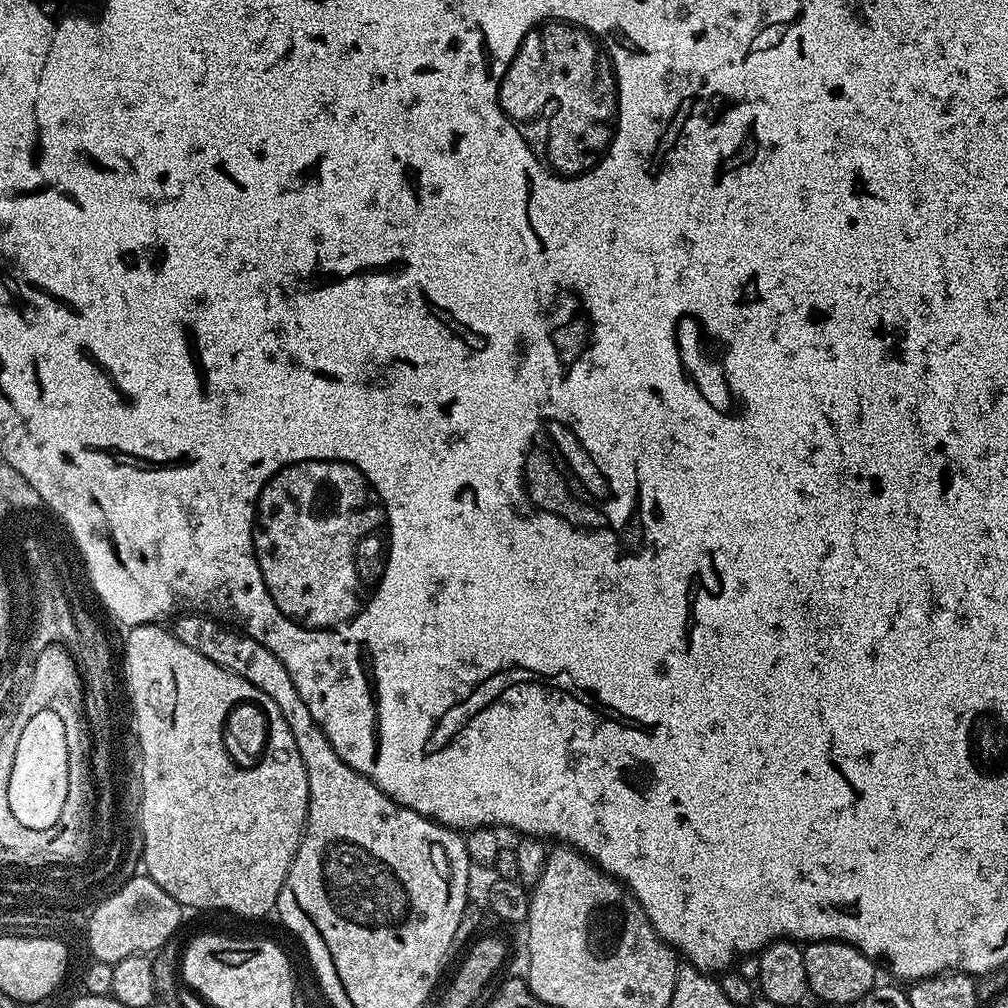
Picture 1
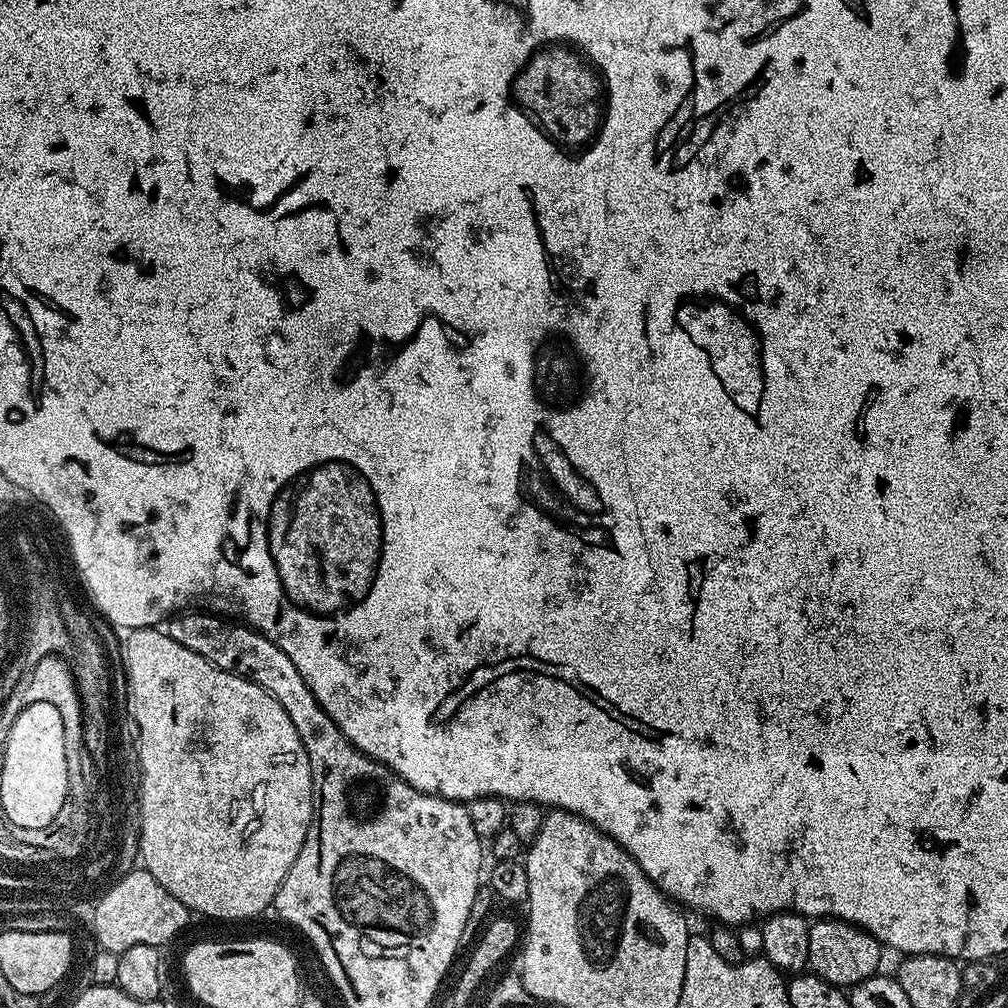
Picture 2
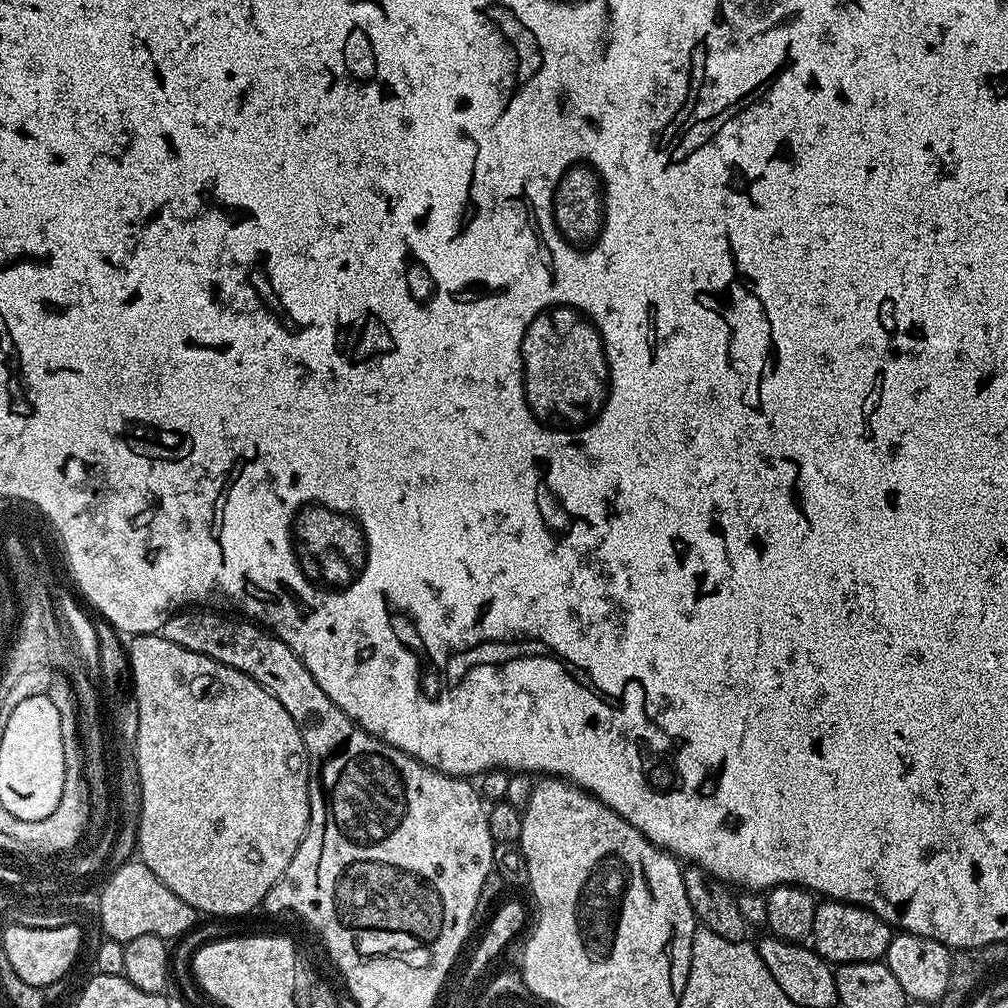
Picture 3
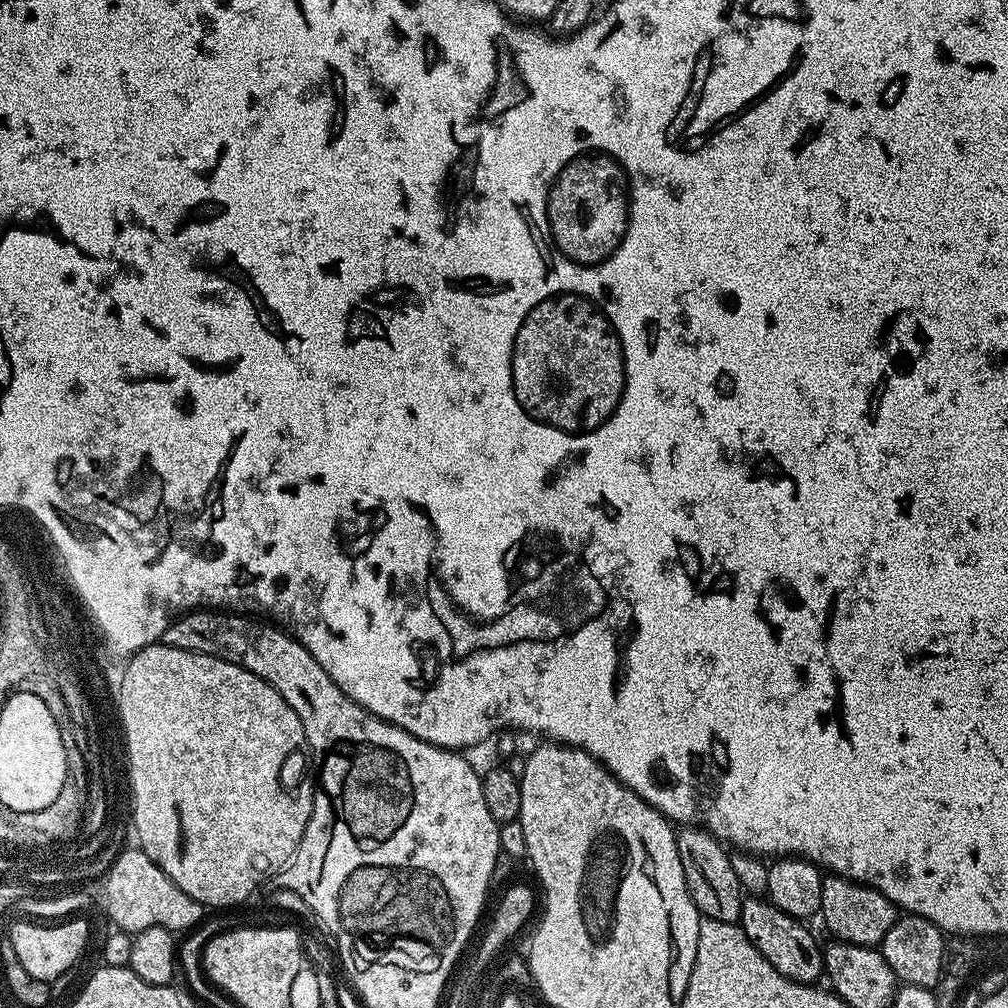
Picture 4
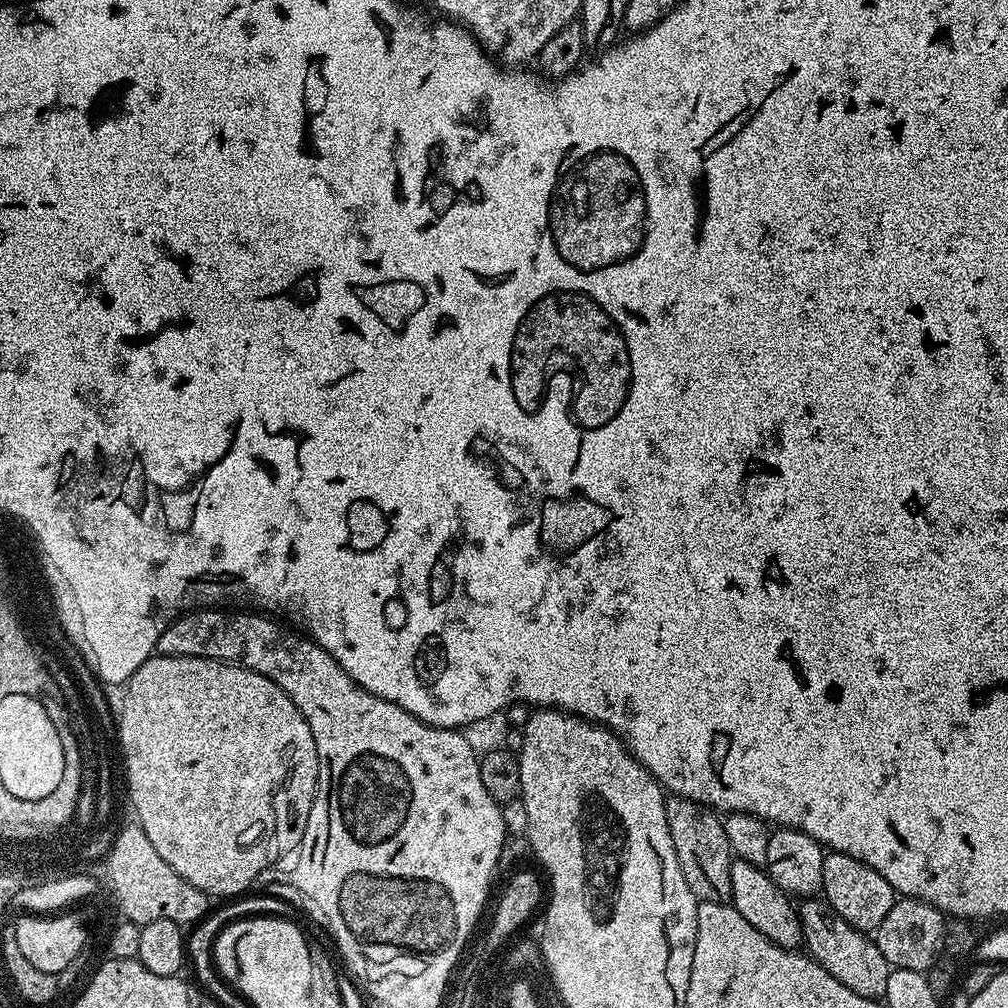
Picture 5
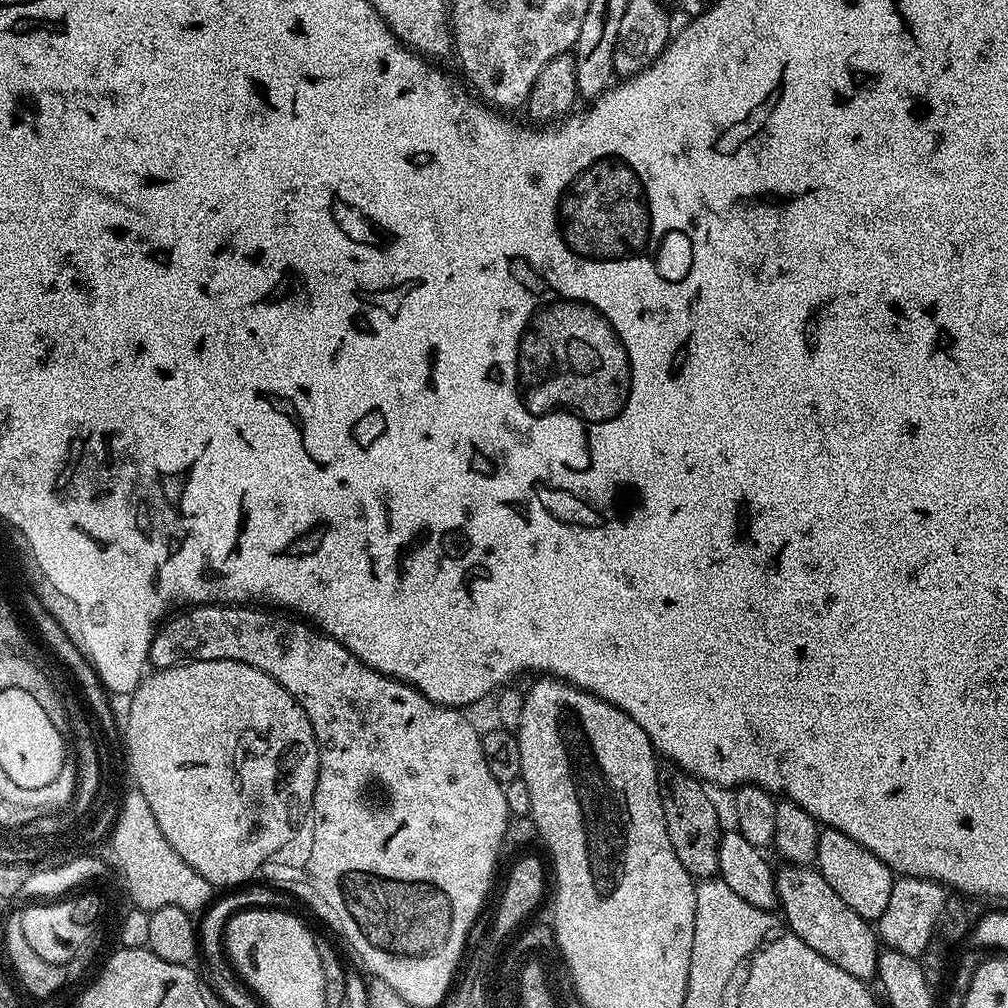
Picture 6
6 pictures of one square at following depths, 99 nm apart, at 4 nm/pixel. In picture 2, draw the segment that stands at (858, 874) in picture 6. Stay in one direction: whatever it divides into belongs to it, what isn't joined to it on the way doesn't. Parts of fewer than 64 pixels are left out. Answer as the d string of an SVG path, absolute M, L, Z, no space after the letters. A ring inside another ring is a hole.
M816 918L809 923L810 954L808 968L826 982L845 990L851 990L855 984L877 975L880 968L882 945L865 928L859 928L845 920L835 918Z

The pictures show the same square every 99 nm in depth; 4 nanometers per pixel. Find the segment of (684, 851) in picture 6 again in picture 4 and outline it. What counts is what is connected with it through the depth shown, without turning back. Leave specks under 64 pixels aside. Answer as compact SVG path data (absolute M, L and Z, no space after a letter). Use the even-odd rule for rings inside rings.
M686 826L677 831L676 845L691 898L700 914L705 919L737 923L741 916L744 891L732 869L730 854L723 843L699 826ZM700 876L707 884L699 884Z

